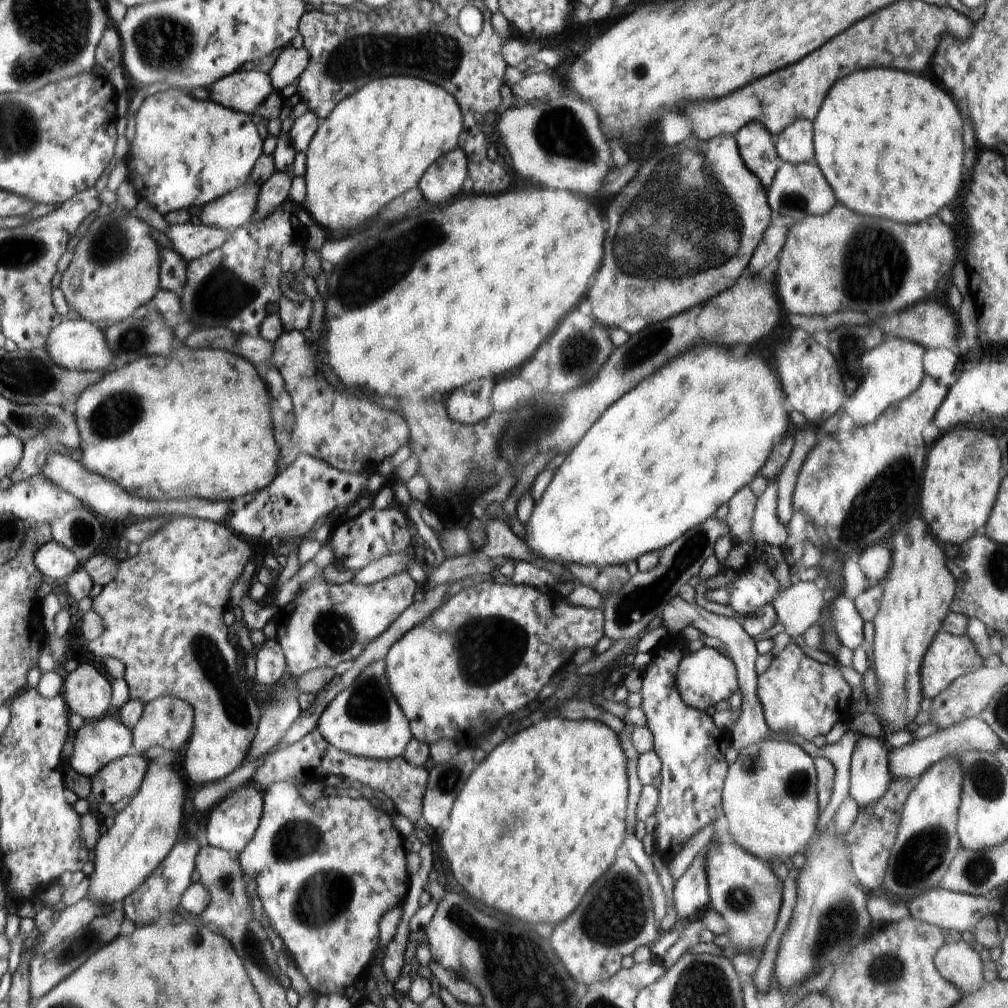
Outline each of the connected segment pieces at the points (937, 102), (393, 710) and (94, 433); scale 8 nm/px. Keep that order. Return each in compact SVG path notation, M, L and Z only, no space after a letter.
M892 68L862 69L851 72L849 75L836 81L827 92L816 118L813 120L813 147L815 150L816 165L826 177L829 185L836 195L838 204L847 206L854 212L860 212L864 216L878 216L888 218L902 224L914 224L922 222L930 216L934 216L940 208L948 206L956 196L960 184L962 184L962 159L964 157L964 142L962 142L962 118L958 114L956 104L952 102L942 88L938 88L934 82L924 80L922 76L914 76L914 73L907 73L903 70L892 70Z
M384 659L367 666L354 683L330 702L320 715L317 729L332 746L357 757L388 760L403 756L413 736L408 719L392 694Z
M176 341L174 344L176 344L176 350L171 350L171 353L168 355L142 357L134 362L127 363L113 372L106 372L98 384L92 385L78 398L73 414L81 434L79 446L81 450L80 464L86 470L102 475L107 479L112 479L133 495L148 501L167 501L168 499L176 498L232 501L238 498L238 496L248 494L248 492L266 489L273 481L272 478L276 476L276 468L278 468L276 462L278 462L278 454L282 455L282 449L278 450L278 444L276 444L274 434L272 434L270 396L268 396L266 384L262 382L262 378L258 376L256 368L254 368L254 364L243 356L234 352L228 352L228 350L194 350L186 348L183 341Z

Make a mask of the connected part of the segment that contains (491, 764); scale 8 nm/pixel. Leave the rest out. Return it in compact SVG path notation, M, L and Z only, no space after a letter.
M546 718L510 738L506 738L500 746L496 746L492 752L488 752L484 760L475 765L470 773L464 788L456 797L452 805L448 823L440 838L440 846L444 850L444 856L450 863L450 868L456 882L468 892L474 900L500 910L508 916L514 916L528 924L558 924L570 916L570 912L578 906L586 890L596 882L618 857L620 848L627 832L625 822L627 811L627 796L629 782L627 773L627 754L622 750L619 736L600 720L566 720L565 718Z

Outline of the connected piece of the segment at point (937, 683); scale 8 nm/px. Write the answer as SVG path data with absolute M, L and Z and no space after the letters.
M939 630L922 659L920 684L923 698L930 698L930 700L936 698L937 694L948 688L958 677L979 669L983 665L982 662L983 658L970 637Z

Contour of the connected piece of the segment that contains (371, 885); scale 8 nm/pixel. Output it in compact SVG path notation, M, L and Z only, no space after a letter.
M284 780L275 782L266 788L265 793L265 809L264 814L259 822L259 828L253 840L246 846L239 856L239 862L242 863L242 870L248 882L256 882L257 884L257 902L259 909L268 917L272 930L277 932L278 936L283 940L288 952L292 953L297 967L301 970L304 978L318 997L324 994L334 995L336 990L348 984L352 984L358 974L362 972L362 968L372 960L372 954L380 942L380 934L378 934L378 922L382 920L382 916L392 910L394 906L398 906L408 888L410 888L410 876L406 870L406 852L404 852L403 840L400 832L396 830L394 823L390 820L390 815L382 812L382 809L376 810L370 800L363 796L356 798L346 798L337 796L324 796L315 800L307 800L300 791L298 784L286 782Z

